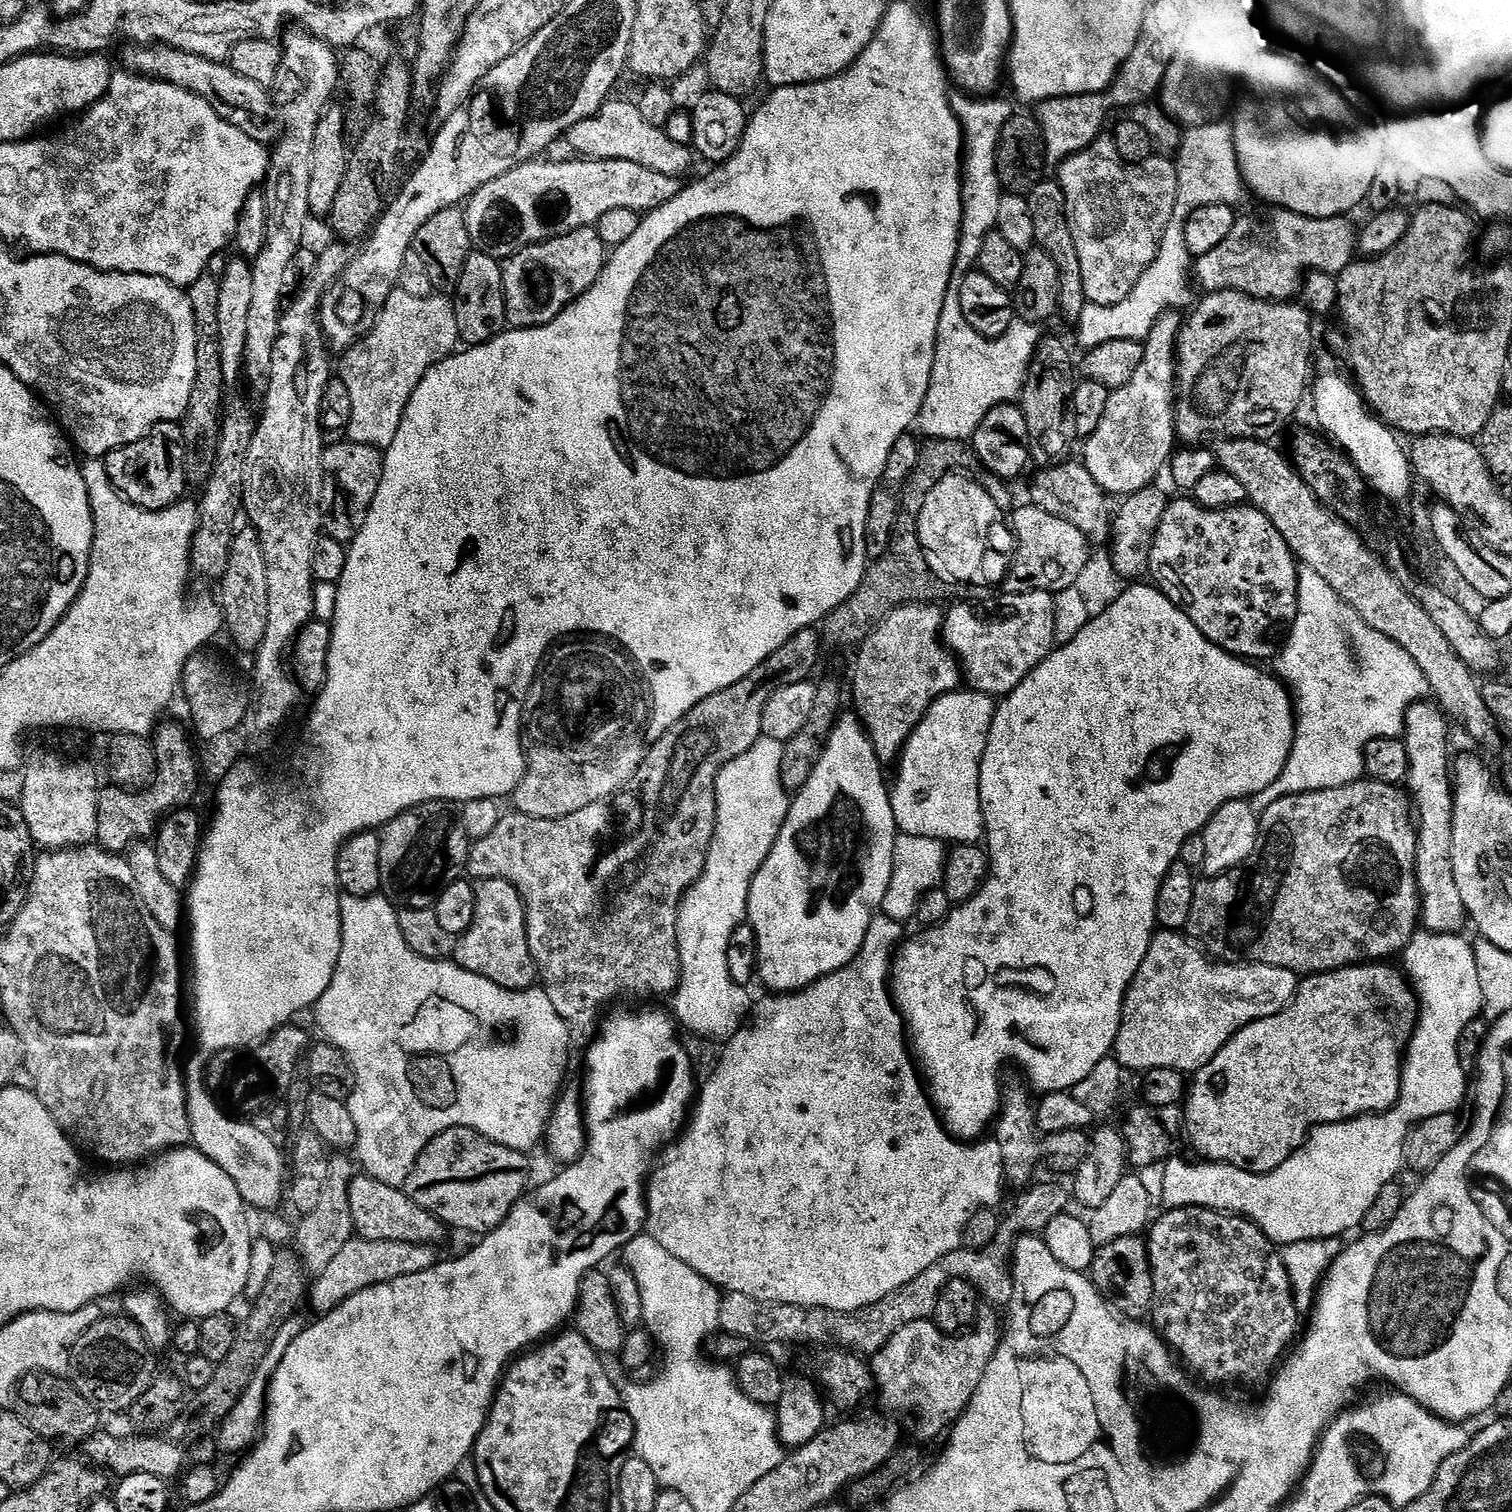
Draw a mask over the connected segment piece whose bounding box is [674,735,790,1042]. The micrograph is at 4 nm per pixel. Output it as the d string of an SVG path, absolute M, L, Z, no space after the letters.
M761 735L760 740L754 742L750 750L746 750L746 754L734 758L734 762L730 762L720 771L716 780L716 829L708 847L706 864L698 882L694 882L694 886L685 894L680 904L676 931L680 955L680 985L676 987L674 993L674 1001L676 1000L674 1016L681 1029L689 1028L694 1035L705 1036L708 1040L721 1042L731 1040L738 1034L738 1030L744 1027L750 1012L749 989L730 978L729 967L726 964L727 947L736 928L745 923L750 886L762 862L766 862L786 822L790 794L782 786L780 777L783 753L784 744L781 741Z

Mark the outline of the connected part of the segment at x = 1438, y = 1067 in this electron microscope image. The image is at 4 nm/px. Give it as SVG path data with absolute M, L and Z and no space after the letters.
M1418 930L1412 936L1411 941L1402 953L1403 971L1407 979L1411 982L1413 989L1417 995L1418 1001L1418 1015L1417 1025L1415 1031L1412 1033L1412 1039L1409 1040L1407 1049L1405 1051L1404 1059L1401 1067L1400 1076L1400 1092L1399 1100L1393 1111L1385 1114L1374 1114L1372 1116L1356 1117L1354 1120L1346 1120L1342 1123L1321 1124L1312 1129L1308 1134L1308 1139L1304 1141L1302 1147L1297 1150L1290 1158L1286 1158L1286 1162L1282 1162L1282 1166L1278 1166L1278 1170L1273 1172L1265 1172L1257 1174L1254 1172L1247 1172L1241 1168L1235 1168L1229 1164L1217 1164L1215 1162L1196 1162L1200 1164L1187 1164L1184 1160L1176 1160L1172 1158L1163 1165L1164 1173L1160 1176L1160 1196L1164 1199L1163 1207L1169 1208L1209 1208L1215 1212L1226 1212L1233 1216L1245 1216L1247 1220L1252 1221L1257 1227L1261 1229L1272 1241L1273 1245L1283 1246L1285 1244L1293 1244L1294 1242L1306 1242L1307 1240L1330 1240L1333 1238L1343 1237L1343 1232L1348 1232L1351 1228L1360 1228L1363 1225L1364 1217L1368 1215L1370 1206L1374 1206L1374 1202L1379 1197L1380 1193L1385 1191L1386 1186L1391 1185L1398 1172L1404 1168L1404 1152L1405 1141L1408 1140L1408 1135L1413 1126L1424 1121L1428 1117L1437 1117L1438 1114L1457 1113L1466 1096L1466 1088L1469 1082L1466 1082L1466 1072L1460 1060L1460 1040L1466 1028L1483 1013L1484 999L1482 998L1481 982L1478 979L1478 966L1474 959L1474 952L1472 944L1464 940L1464 936L1457 935L1438 935L1436 932L1426 932Z

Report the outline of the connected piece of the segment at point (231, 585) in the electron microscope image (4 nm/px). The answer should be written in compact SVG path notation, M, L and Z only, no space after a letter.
M255 530L237 531L230 545L230 558L226 570L220 575L218 603L224 614L226 636L233 640L242 651L255 653L266 634L266 614L268 613L268 575L266 560L262 554L260 536Z

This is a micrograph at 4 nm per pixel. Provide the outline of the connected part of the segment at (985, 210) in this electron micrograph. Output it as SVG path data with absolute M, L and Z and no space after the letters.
M996 98L965 99L964 109L958 112L966 147L962 162L964 209L960 218L960 245L950 286L946 290L946 302L942 306L942 318L938 318L934 370L918 417L918 428L925 432L925 437L934 440L967 441L978 430L982 418L994 410L994 406L1019 401L1028 368L1042 339L1041 329L1037 325L1013 322L1004 336L990 340L975 332L962 313L960 282L966 271L964 259L968 256L968 248L981 248L986 236L1002 220L1002 189L996 173L996 147L1002 126L1006 126L1014 114L1014 108L992 99Z

